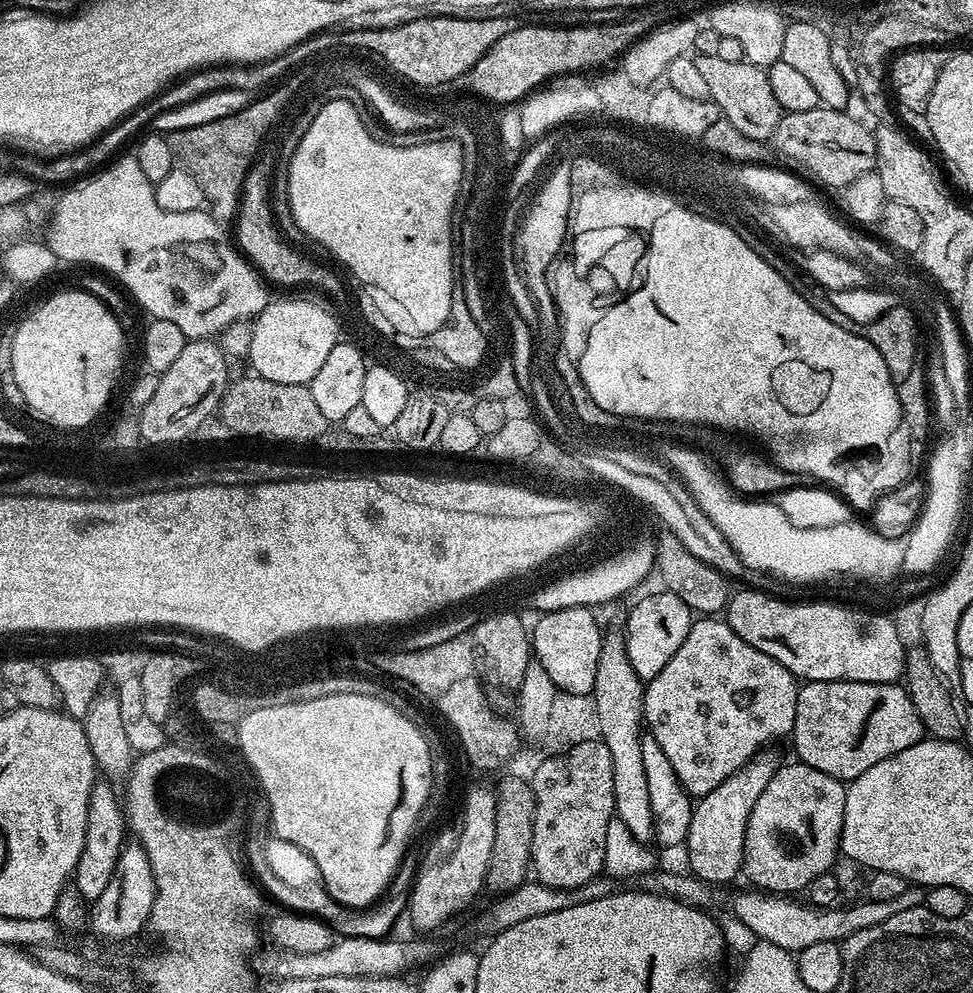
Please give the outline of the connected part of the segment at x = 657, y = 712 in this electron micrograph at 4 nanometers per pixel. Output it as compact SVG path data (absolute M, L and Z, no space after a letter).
M696 618L686 642L644 690L643 723L662 746L689 796L701 798L771 740L787 737L796 717L797 677L770 654L742 642L723 619Z

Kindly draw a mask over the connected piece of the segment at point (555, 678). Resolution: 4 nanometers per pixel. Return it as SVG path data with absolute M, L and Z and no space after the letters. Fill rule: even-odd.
M591 607L545 611L540 621L530 628L530 652L542 670L550 674L550 682L569 697L586 696L594 690L594 674L598 674L598 654L602 630Z

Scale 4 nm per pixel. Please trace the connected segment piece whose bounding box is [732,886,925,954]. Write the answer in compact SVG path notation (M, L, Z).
M909 886L906 891L887 902L862 900L862 903L846 908L833 906L829 909L819 909L805 903L794 902L792 898L765 893L758 890L748 890L738 895L733 904L735 916L752 932L757 939L773 942L793 954L812 946L817 942L834 941L839 943L858 930L870 929L884 922L894 914L904 910L919 908L924 903L925 891L918 886Z

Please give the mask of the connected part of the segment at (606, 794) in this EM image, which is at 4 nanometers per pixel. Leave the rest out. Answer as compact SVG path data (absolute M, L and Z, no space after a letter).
M603 740L579 742L572 749L556 757L546 758L545 761L537 763L530 775L532 793L536 809L534 810L534 838L532 839L532 858L530 861L531 871L535 879L540 883L552 888L576 888L592 879L599 877L604 871L603 858L605 857L606 830L609 829L610 822L614 819L616 807L614 806L614 766L610 762L610 750L606 750Z

